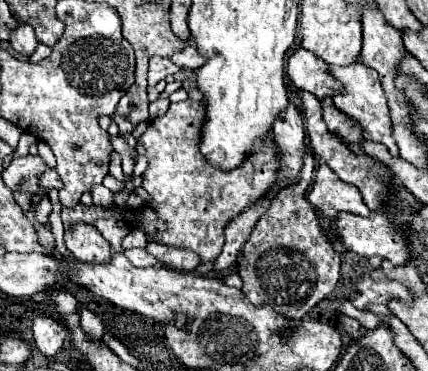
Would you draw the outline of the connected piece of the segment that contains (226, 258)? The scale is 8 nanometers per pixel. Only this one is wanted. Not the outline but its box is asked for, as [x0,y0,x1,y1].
[215,197,271,271]

